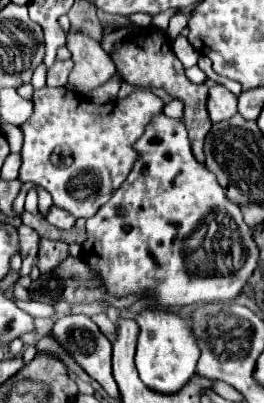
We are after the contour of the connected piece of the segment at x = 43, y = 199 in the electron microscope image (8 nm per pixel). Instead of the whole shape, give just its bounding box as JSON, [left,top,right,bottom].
[34,185,52,215]

